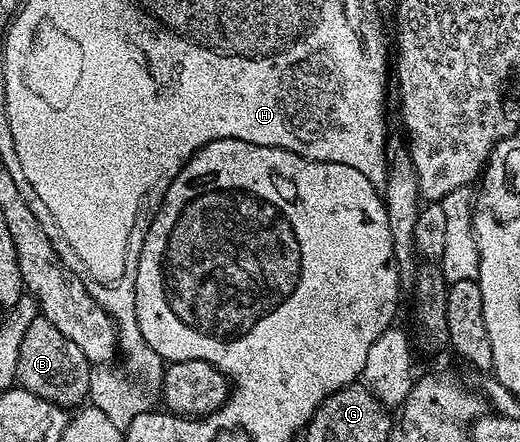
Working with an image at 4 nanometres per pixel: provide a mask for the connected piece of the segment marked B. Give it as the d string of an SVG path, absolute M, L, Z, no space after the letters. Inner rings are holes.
M41 319L34 320L32 326L28 326L18 355L16 382L19 387L45 401L65 408L76 408L89 397L92 371L90 360L80 346L61 334L56 326Z

